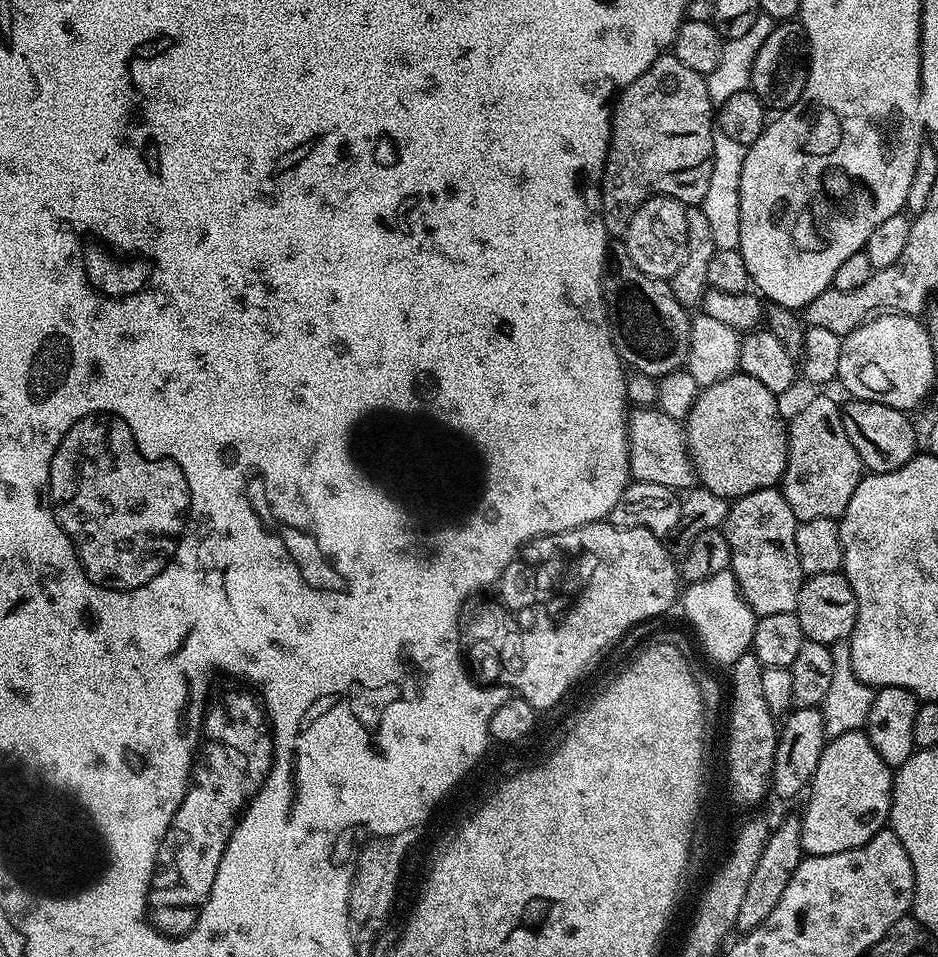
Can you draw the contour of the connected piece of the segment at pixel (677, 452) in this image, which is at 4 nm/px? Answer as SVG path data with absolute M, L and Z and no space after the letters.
M659 407L636 408L628 417L628 470L633 481L642 484L657 484L673 490L688 490L697 483L696 469L688 455L688 442L681 421L670 418Z

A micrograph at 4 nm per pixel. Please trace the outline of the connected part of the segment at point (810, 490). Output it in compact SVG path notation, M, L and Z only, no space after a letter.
M816 396L793 420L787 421L787 426L788 461L782 491L790 510L800 522L818 518L839 521L866 472L854 442L846 438L841 405L828 396Z

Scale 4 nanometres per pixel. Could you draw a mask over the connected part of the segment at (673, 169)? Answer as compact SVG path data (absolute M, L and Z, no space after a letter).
M665 54L658 57L654 66L650 66L650 70L646 70L646 74L638 74L638 78L634 78L634 82L630 82L630 86L626 86L623 92L616 97L612 108L612 137L608 147L608 157L604 163L604 176L600 179L600 208L604 213L604 225L609 237L623 237L630 225L631 218L634 217L634 212L652 196L668 196L671 199L679 200L685 206L699 205L706 198L706 186L710 186L712 151L717 143L712 137L712 132L714 136L714 104L712 108L712 100L714 100L714 96L708 91L705 73L690 70L690 66L678 62L675 54Z

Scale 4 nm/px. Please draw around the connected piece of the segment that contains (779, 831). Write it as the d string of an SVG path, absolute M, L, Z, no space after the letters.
M788 816L780 825L773 827L768 836L768 842L762 850L762 858L758 858L758 866L754 866L754 874L750 877L750 883L746 886L746 894L742 898L742 907L738 909L735 931L743 934L753 932L766 918L770 918L770 910L778 906L786 886L790 886L790 878L794 870L798 870L800 861L806 853L802 842L802 826L800 816Z

